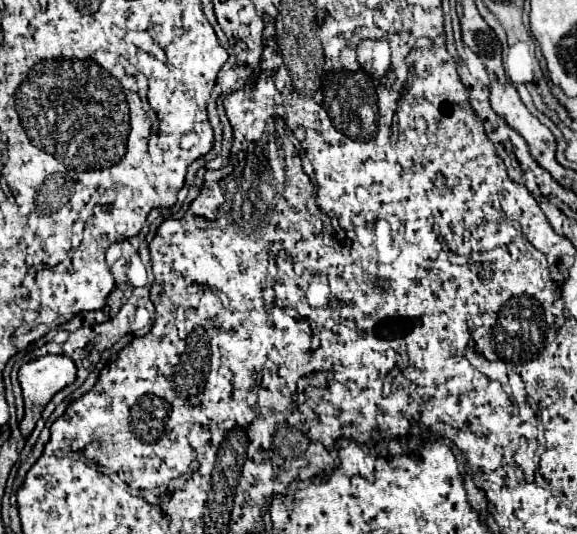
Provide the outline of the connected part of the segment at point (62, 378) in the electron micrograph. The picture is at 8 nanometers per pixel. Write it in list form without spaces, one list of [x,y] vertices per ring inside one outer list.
[[[43,355],[43,357],[37,357],[29,363],[25,363],[19,369],[19,383],[21,383],[23,399],[25,399],[25,417],[19,425],[23,437],[31,435],[35,423],[41,419],[41,413],[43,413],[45,405],[51,401],[51,397],[55,393],[59,393],[61,389],[65,389],[67,385],[71,385],[75,381],[75,377],[77,377],[77,367],[75,367],[73,359],[67,355]]]

